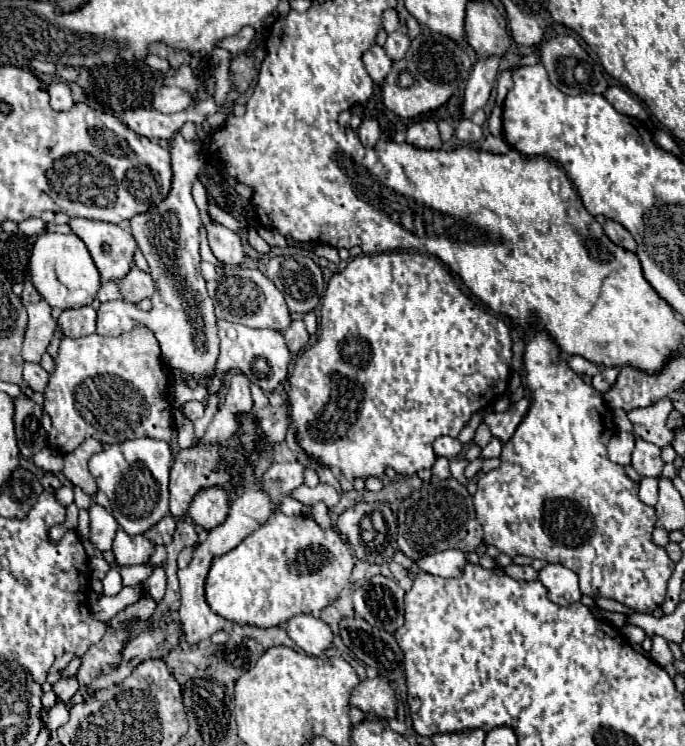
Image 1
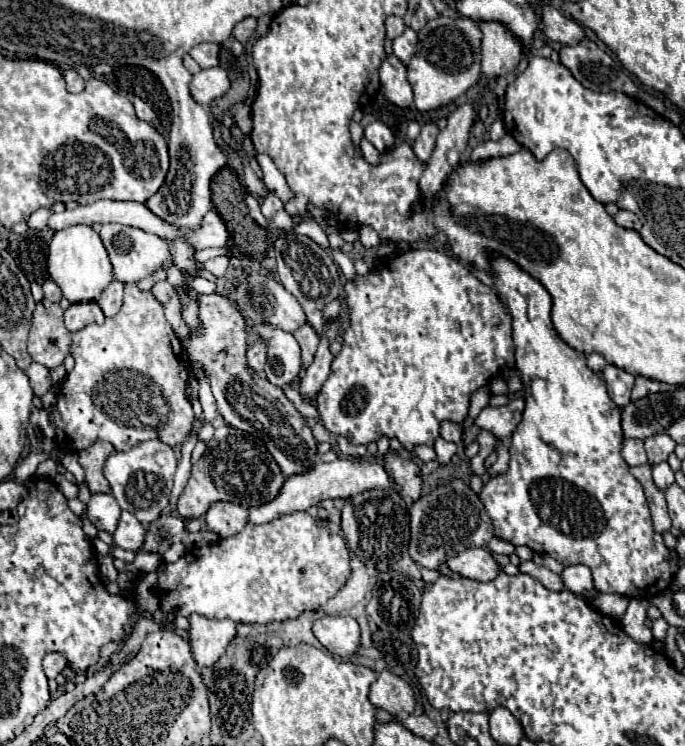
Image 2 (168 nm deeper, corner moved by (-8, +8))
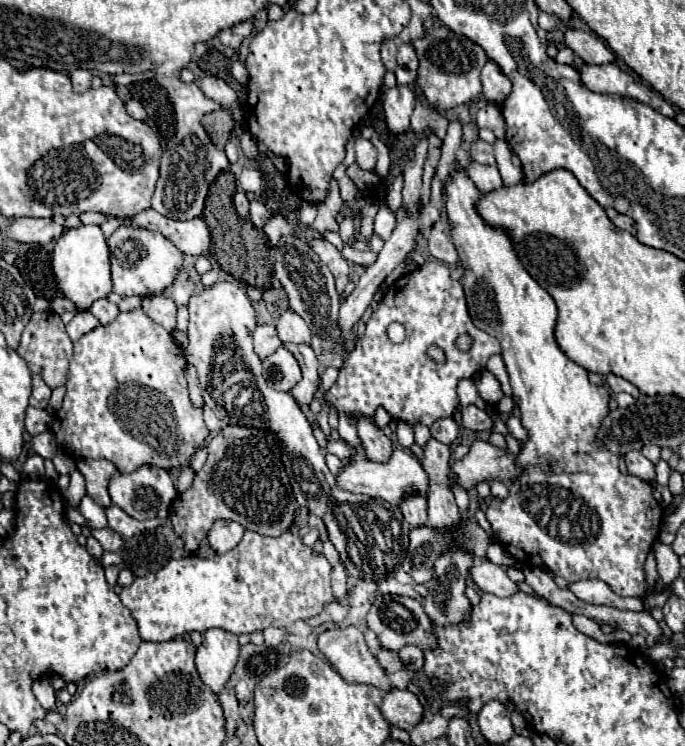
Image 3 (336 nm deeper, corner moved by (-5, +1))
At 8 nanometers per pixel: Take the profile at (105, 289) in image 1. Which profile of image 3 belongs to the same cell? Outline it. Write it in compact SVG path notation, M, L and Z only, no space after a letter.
M137 308L131 312L119 312L111 324L97 326L81 336L73 346L75 350L69 362L67 394L50 426L60 445L75 456L107 458L119 472L133 472L139 464L151 464L167 470L187 466L195 450L207 442L209 430L203 422L203 410L193 408L189 402L185 356L175 344L171 332L155 324L143 308Z

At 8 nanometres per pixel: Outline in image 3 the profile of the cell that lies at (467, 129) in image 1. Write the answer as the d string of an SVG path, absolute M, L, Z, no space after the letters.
M475 140L471 144L471 158L477 160L477 162L481 162L481 164L495 164L491 144L487 144L483 140Z

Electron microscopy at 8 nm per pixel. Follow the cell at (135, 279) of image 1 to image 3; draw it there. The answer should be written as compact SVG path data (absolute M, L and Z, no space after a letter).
M153 294L143 298L143 310L147 312L147 316L151 320L155 320L157 324L161 324L165 330L173 330L175 328L175 312L177 306L173 302L173 298L165 296L165 294Z

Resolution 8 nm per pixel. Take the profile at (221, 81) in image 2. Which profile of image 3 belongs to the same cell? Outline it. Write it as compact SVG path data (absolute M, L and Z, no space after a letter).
M205 76L201 82L199 82L199 88L201 92L209 98L209 100L215 100L217 104L221 106L233 106L237 102L237 94L231 86L227 86L221 78L215 78L215 76Z

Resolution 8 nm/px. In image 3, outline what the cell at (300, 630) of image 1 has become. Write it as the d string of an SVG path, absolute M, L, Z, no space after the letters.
M355 626L329 628L321 632L319 650L347 682L371 684L379 690L391 688L387 674L367 648L363 632Z

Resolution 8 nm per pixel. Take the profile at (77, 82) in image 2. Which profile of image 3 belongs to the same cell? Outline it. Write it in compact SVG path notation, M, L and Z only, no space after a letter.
M75 70L69 74L69 78L71 78L75 92L87 92L91 86L91 72L87 70Z

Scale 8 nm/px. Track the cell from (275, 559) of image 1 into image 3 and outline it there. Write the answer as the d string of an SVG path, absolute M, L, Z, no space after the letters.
M245 530L239 546L235 546L227 554L215 554L213 558L191 554L181 560L171 560L155 574L135 578L135 582L129 588L123 588L119 596L121 602L131 610L141 638L149 642L163 642L175 636L183 636L191 630L205 632L209 628L223 628L233 634L245 634L265 630L269 626L291 626L297 620L317 616L323 606L333 600L329 584L331 572L333 566L327 562L327 558L323 554L315 554L313 548L305 546L301 542L301 536L297 534L283 532L271 538Z

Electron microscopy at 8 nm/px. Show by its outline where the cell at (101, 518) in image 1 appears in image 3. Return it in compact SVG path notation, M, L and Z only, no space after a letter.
M85 496L85 498L81 500L79 512L85 516L89 528L93 528L93 530L107 528L107 514L105 514L105 508L99 506L97 502L93 502L89 496Z

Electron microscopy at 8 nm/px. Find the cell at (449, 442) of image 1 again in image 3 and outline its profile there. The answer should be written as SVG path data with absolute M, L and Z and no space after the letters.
M443 418L443 420L435 420L435 424L429 428L431 436L447 446L451 446L457 440L457 424L453 418Z

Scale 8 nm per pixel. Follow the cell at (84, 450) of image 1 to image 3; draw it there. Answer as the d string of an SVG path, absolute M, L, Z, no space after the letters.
M81 458L79 472L83 474L83 478L87 482L87 496L91 496L99 506L109 508L111 498L107 494L107 484L109 484L111 476L117 474L115 464L105 458L99 458L99 460Z

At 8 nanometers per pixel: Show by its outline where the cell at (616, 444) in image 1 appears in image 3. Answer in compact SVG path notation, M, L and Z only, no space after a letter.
M631 450L625 454L625 464L629 474L653 484L655 482L655 466L639 452L639 450Z

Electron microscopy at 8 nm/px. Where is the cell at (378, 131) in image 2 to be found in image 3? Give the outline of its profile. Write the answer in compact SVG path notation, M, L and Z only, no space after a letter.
M359 136L355 140L355 152L357 152L357 164L363 170L373 170L375 162L377 162L377 148L371 144L371 140Z

